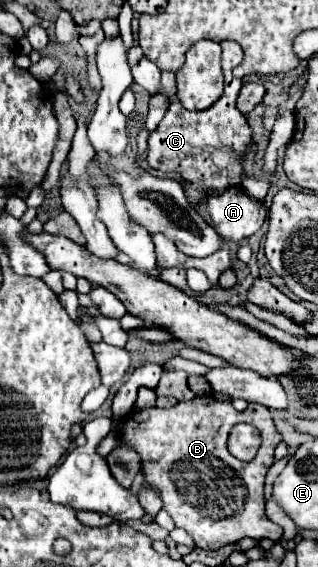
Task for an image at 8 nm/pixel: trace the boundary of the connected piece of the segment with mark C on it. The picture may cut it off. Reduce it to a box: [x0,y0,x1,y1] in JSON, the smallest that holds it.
[148,41,252,205]

